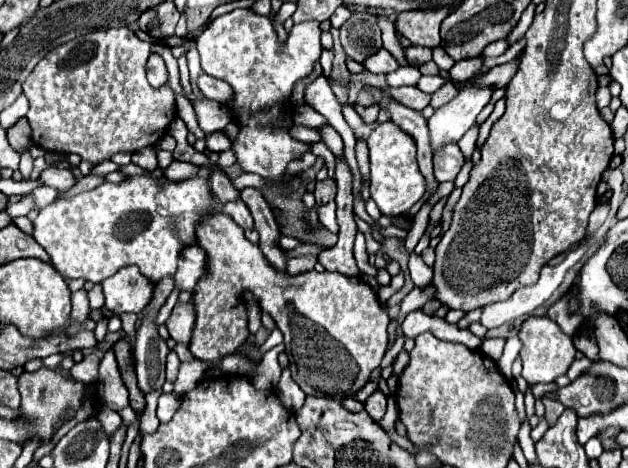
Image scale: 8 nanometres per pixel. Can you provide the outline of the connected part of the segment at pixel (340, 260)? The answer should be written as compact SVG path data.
M346 156L336 158L336 216L338 216L338 242L332 248L326 248L318 254L318 262L330 270L330 272L342 272L346 276L358 276L360 270L354 260L354 236L358 232L358 226L354 222L354 210L352 210L352 172L350 164L346 162Z

